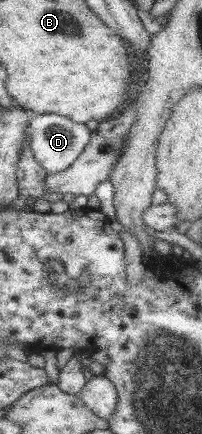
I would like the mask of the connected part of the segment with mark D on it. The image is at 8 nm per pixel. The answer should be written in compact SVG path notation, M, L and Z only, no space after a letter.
M38 113L29 121L29 146L36 161L47 170L47 175L60 174L79 158L89 144L91 133L85 124L69 120L65 116L59 116L57 113Z

